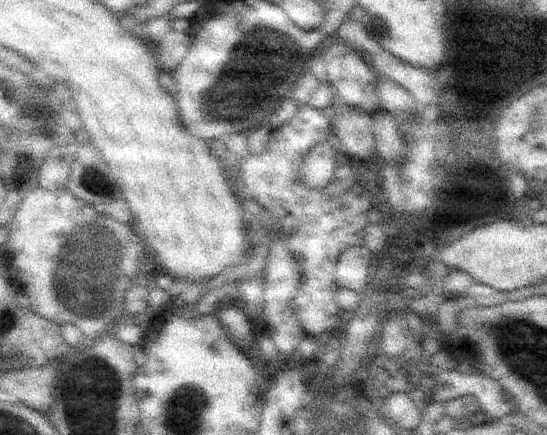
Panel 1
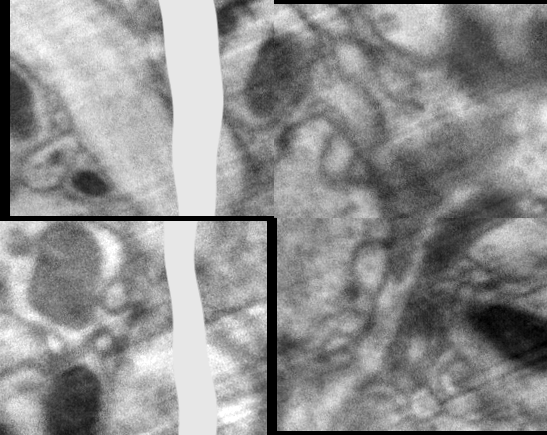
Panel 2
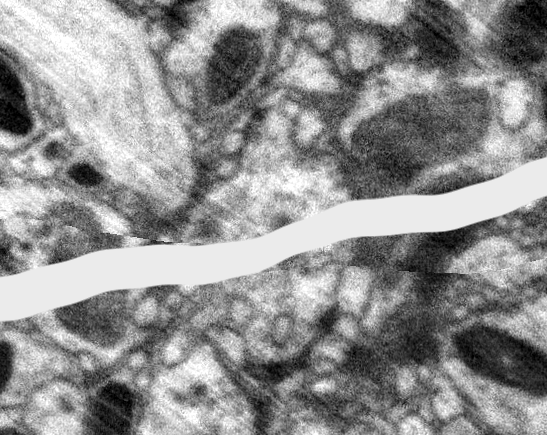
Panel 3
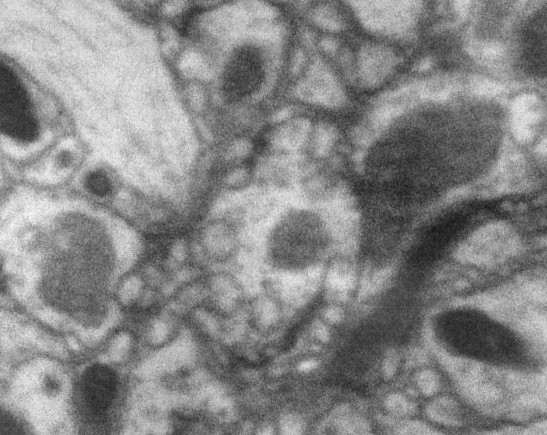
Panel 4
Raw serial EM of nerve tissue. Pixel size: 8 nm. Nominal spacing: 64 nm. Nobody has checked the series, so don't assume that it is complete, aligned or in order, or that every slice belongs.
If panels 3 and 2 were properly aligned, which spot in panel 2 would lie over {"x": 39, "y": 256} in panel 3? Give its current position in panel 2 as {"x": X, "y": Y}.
{"x": 16, "y": 278}

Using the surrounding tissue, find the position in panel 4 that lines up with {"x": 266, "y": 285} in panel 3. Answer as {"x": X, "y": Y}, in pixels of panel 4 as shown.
{"x": 253, "y": 269}

